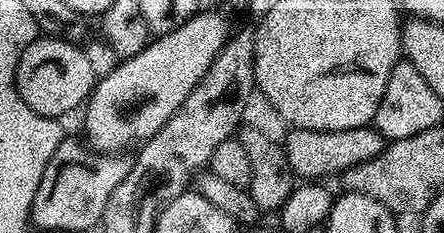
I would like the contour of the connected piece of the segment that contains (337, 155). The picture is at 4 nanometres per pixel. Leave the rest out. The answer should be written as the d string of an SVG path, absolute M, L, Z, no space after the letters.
M371 125L336 131L314 131L301 127L288 132L285 138L287 160L292 172L303 181L323 181L326 175L342 176L344 171L361 165L361 161L373 161L373 157L377 157L385 146L383 134Z

